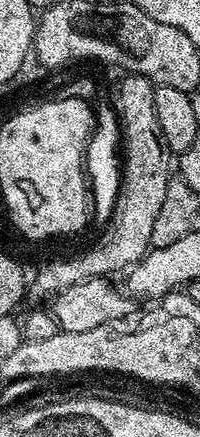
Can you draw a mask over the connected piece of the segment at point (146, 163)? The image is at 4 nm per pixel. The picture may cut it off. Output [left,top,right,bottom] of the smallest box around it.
[28,74,172,301]

